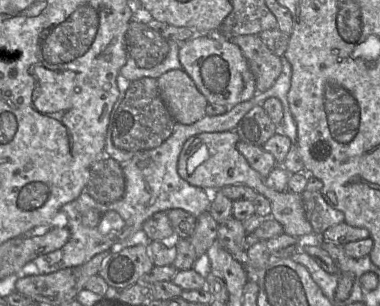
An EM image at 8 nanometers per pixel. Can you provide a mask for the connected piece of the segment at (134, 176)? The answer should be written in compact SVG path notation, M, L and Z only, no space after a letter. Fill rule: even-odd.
M284 56L280 59L282 72L267 91L256 93L250 100L237 104L223 115L206 115L190 125L176 123L172 135L160 146L139 151L130 161L120 163L125 178L125 194L120 200L103 204L83 191L78 198L62 206L60 210L67 215L70 238L62 248L40 255L33 260L40 274L50 274L65 268L80 266L101 252L112 251L125 244L139 242L144 222L155 213L182 209L197 218L202 213L210 212L212 192L190 185L179 176L177 171L180 152L190 137L201 133L234 131L249 110L255 106L261 107L266 99L273 97L280 101L283 112L281 125L276 127L277 133L288 137L291 143L296 145L297 129L287 100L292 68Z

